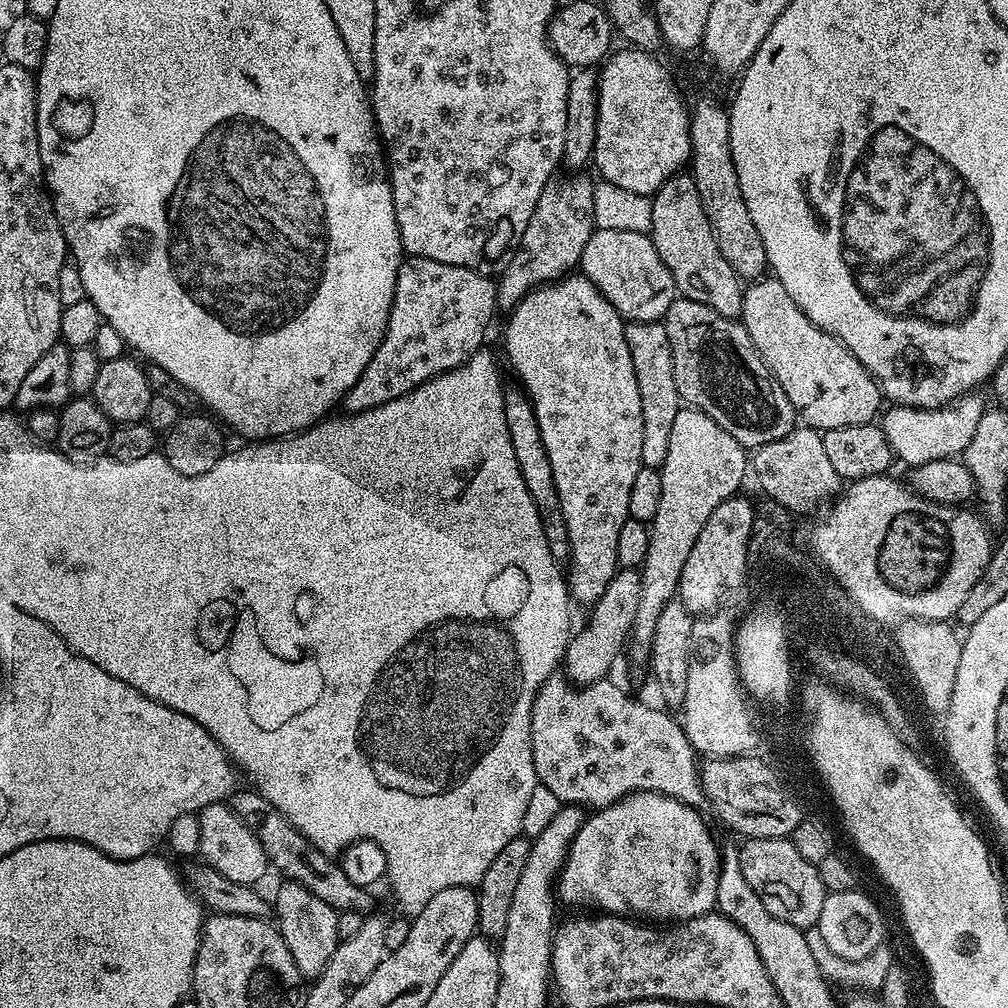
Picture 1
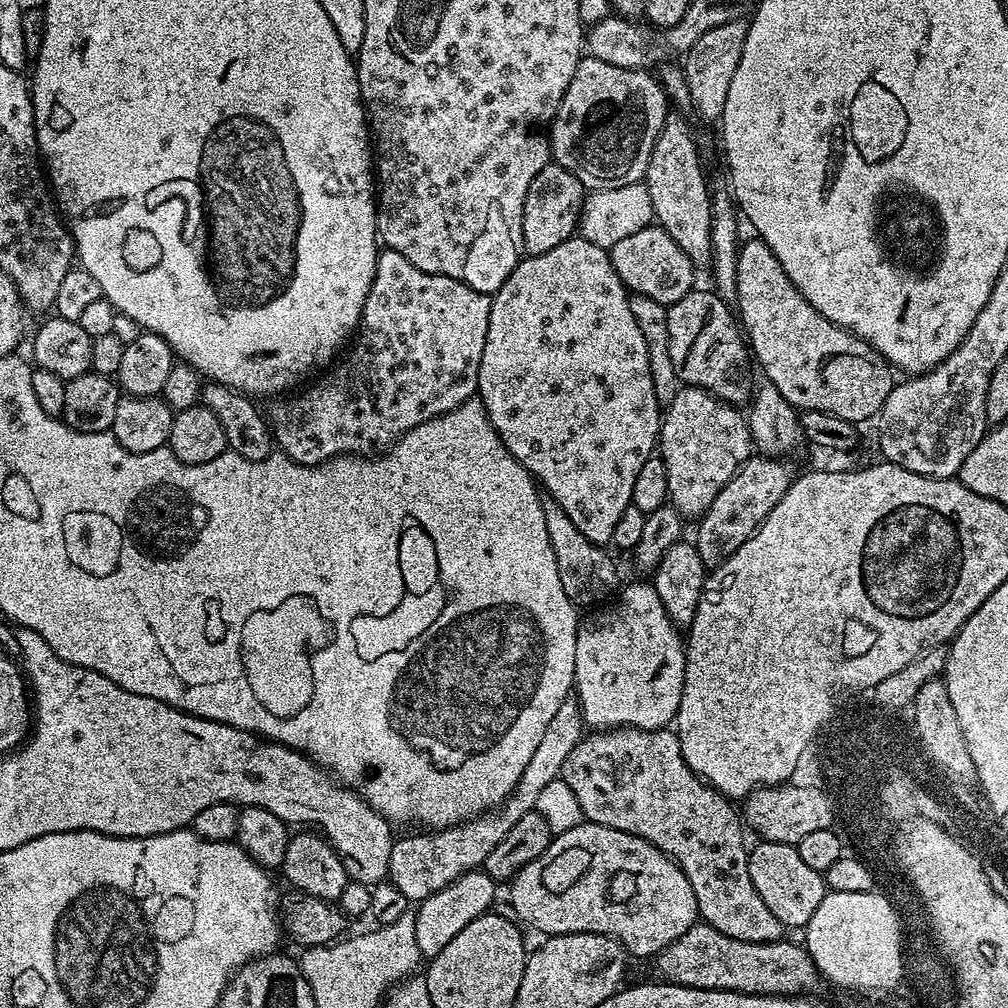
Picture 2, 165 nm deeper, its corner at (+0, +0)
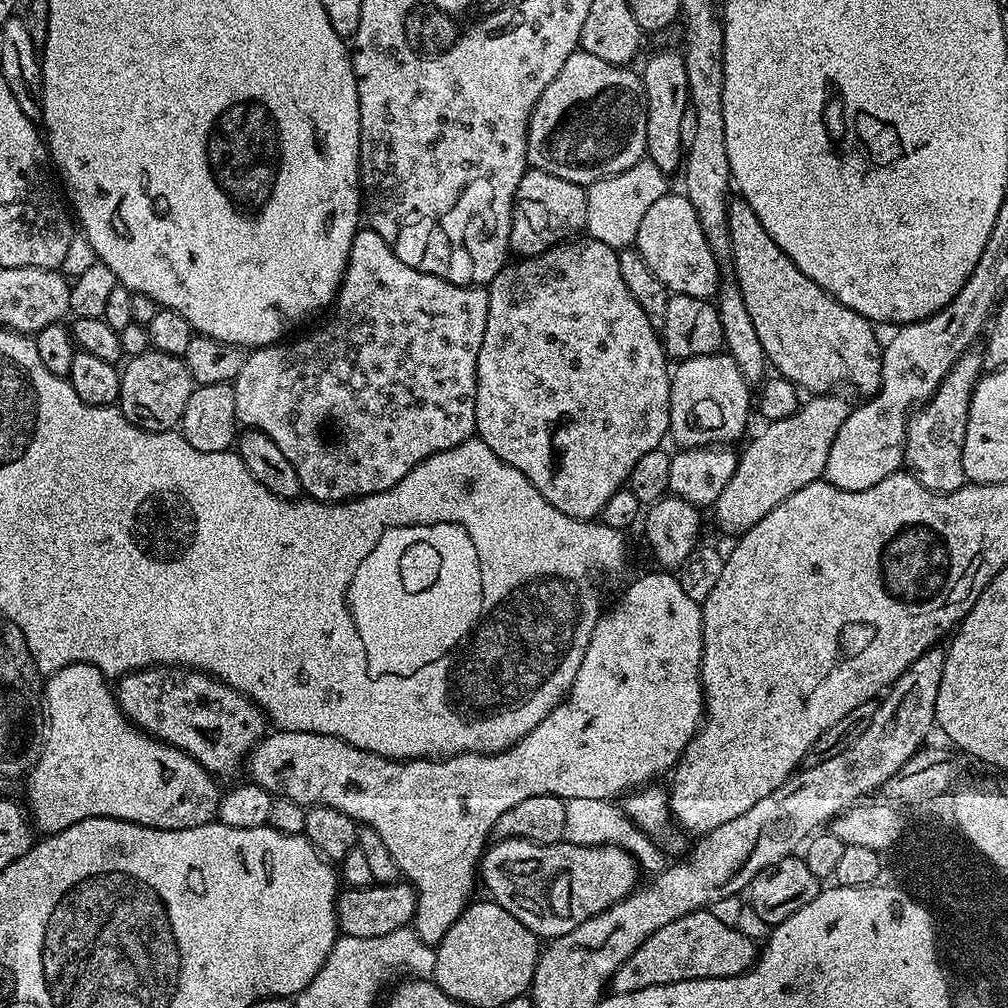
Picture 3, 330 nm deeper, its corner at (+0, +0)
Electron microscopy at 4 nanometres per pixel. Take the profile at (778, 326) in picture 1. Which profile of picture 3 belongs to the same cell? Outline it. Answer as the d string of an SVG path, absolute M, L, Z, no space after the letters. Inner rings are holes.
M736 198L729 203L728 226L732 243L732 271L746 301L750 322L754 322L758 342L762 342L765 361L771 367L773 364L776 367L773 369L796 385L797 389L805 393L808 391L808 394L828 394L840 390L843 384L849 384L854 391L861 392L861 397L874 396L882 382L882 340L876 337L877 329L872 321L850 310L850 306L842 306L842 302L822 290L818 282L806 278L806 274L802 274L802 270L798 270L798 266L794 266L792 259L781 250L778 242L766 234L766 226L758 222L758 214L750 210L744 199Z

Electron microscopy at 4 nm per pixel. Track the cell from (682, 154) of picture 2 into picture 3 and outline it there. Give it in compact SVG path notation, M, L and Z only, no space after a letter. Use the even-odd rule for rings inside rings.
M679 51L656 52L644 64L642 71L648 117L646 118L646 156L665 174L679 169L686 146L682 142L682 114L690 107L686 62Z

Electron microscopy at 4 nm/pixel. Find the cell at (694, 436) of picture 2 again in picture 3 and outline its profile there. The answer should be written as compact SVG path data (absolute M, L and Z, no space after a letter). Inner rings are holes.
M713 354L711 356L692 356L688 360L680 360L675 365L674 371L671 373L672 385L670 386L670 440L676 443L680 448L706 448L709 446L728 446L736 440L744 432L744 427L748 424L748 408L750 412L750 386L742 378L742 374L738 370L738 366L734 362L734 358L727 354Z

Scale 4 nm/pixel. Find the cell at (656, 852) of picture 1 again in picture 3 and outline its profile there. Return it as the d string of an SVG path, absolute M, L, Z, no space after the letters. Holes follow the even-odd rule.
M497 840L480 857L478 876L488 887L487 895L501 904L522 926L526 926L538 938L555 938L570 934L574 926L591 916L602 914L620 900L627 900L637 887L636 872L638 861L626 849L613 844L603 844L597 848L587 848L561 842L559 844L535 844L532 840Z

